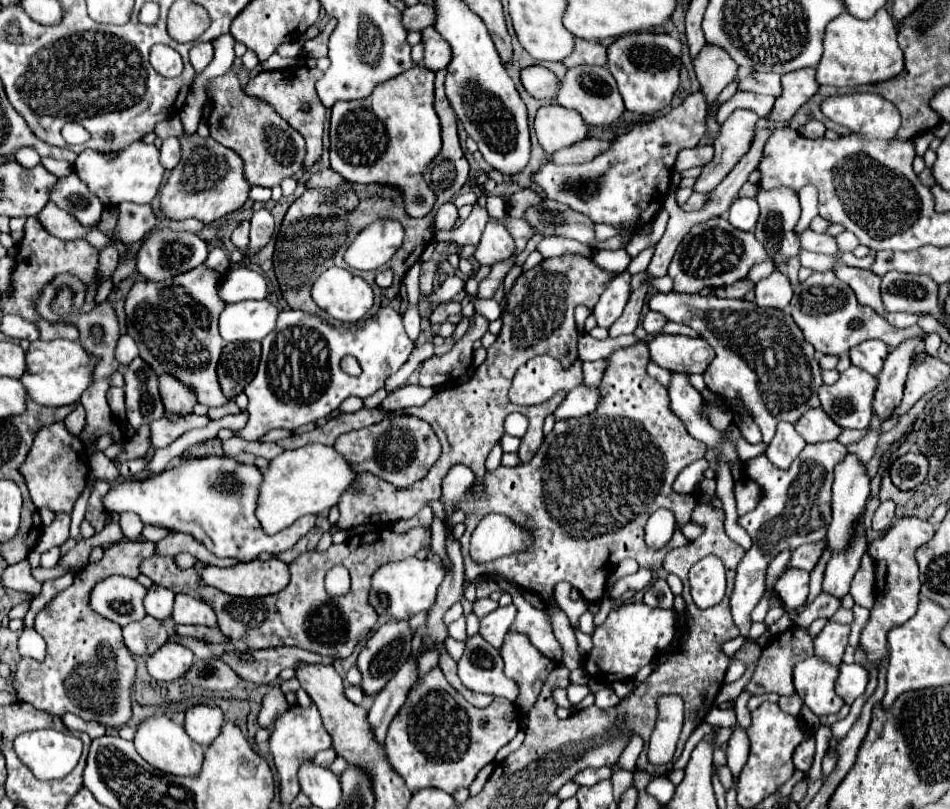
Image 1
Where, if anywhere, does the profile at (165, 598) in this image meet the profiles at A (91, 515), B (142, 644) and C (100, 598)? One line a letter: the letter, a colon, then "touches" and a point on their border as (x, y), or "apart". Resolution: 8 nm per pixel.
A: apart
B: touches (154, 618)
C: touches (143, 601)

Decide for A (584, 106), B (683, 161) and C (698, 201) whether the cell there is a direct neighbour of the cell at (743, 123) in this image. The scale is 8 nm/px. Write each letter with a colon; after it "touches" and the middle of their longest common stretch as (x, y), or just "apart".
A: apart
B: touches (713, 156)
C: touches (701, 192)

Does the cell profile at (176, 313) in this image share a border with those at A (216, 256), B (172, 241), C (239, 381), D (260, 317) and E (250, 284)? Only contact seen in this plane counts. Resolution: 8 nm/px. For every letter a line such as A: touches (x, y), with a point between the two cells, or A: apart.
A: touches (213, 268)
B: touches (170, 277)
C: touches (218, 376)
D: touches (218, 325)
E: touches (218, 292)

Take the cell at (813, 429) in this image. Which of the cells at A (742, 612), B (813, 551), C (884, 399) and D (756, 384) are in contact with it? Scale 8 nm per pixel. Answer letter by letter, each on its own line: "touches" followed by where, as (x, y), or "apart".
A: touches (821, 442)
B: apart
C: apart
D: touches (806, 412)

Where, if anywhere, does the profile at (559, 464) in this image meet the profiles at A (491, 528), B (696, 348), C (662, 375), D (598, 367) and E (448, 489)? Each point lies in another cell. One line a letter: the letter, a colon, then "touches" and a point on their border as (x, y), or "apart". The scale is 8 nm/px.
A: touches (500, 556)
B: touches (648, 351)
C: touches (652, 376)
D: touches (605, 369)
E: touches (462, 496)

